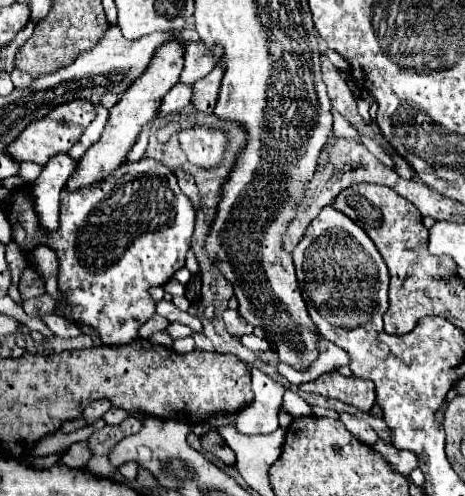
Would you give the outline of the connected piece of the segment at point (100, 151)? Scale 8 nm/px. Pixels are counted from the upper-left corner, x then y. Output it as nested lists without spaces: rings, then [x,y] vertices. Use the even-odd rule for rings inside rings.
[[[166,43],[162,49],[156,51],[154,59],[150,61],[148,71],[142,73],[142,77],[138,77],[136,83],[132,83],[120,97],[120,101],[110,109],[110,117],[108,117],[102,137],[78,161],[76,171],[70,175],[70,179],[64,185],[66,191],[78,191],[86,185],[94,185],[94,183],[106,179],[108,175],[112,175],[116,169],[120,169],[126,163],[126,157],[128,157],[130,149],[134,147],[140,129],[148,121],[154,119],[154,115],[162,103],[162,97],[178,83],[182,63],[184,63],[184,49],[178,43]]]

